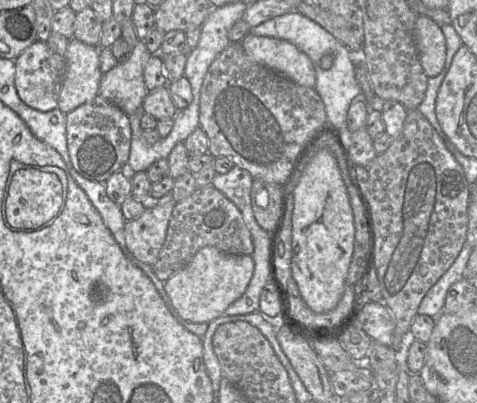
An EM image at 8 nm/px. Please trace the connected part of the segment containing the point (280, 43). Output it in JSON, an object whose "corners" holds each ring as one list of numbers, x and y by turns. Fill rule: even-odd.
{"corners":[[248,33,240,44,255,62,298,85,315,88,316,74,312,61,291,42]]}

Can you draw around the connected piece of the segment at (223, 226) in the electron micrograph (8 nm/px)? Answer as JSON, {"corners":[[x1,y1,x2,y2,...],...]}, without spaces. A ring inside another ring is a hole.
{"corners":[[212,185,197,188,190,196,176,203,167,228,165,242,152,266,153,273,160,281,167,281,183,268,201,248,206,246,215,247,230,255,252,255,254,251,251,233,243,221,241,212,233,202]]}

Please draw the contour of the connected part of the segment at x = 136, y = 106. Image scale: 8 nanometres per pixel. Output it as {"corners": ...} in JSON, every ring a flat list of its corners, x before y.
{"corners":[[138,40,132,48,131,55,124,63,118,63,102,75,99,85,99,96,117,105,127,115,142,110,144,98,149,92,144,82,144,68,151,54,143,40]]}

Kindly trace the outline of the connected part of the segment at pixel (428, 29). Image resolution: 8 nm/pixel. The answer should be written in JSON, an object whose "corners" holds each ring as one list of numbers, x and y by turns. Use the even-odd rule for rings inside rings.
{"corners":[[419,15,415,25,415,41,425,74,428,77,437,76,446,58,446,41,442,28,430,17]]}

